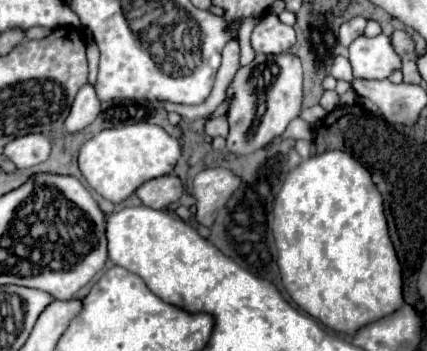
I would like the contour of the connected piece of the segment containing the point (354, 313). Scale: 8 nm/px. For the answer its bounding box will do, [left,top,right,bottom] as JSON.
[274,151,404,335]

